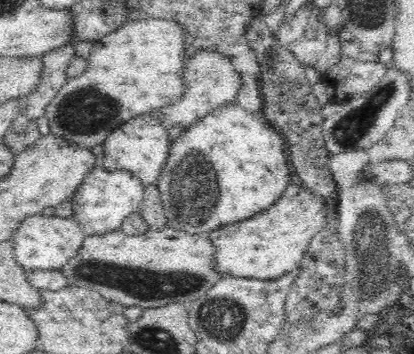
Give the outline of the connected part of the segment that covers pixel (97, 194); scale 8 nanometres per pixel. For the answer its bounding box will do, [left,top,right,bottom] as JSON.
[72,167,145,235]

